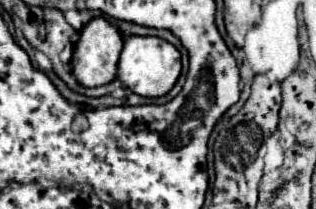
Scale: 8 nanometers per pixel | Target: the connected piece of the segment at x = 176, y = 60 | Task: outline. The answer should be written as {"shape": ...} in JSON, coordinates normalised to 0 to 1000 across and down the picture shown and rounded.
{"shape":[[[408,172],[402,182],[377,306],[370,306],[370,373],[415,440],[440,459],[472,459],[472,469],[522,459],[560,392],[566,354],[573,354],[573,258],[547,211],[491,172]]]}

